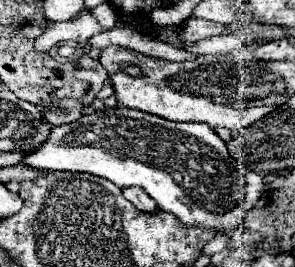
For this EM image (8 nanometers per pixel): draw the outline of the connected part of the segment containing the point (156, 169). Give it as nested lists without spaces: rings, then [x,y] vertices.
[[[124,106],[86,114],[76,122],[52,128],[46,144],[36,148],[36,152],[28,154],[24,162],[40,170],[88,172],[88,174],[106,178],[120,188],[140,186],[156,200],[160,210],[172,212],[182,224],[202,226],[202,228],[224,232],[224,234],[232,234],[244,222],[248,208],[252,208],[254,200],[260,198],[260,194],[264,192],[262,178],[252,170],[240,168],[238,162],[230,156],[226,142],[208,124],[172,122],[172,120],[146,114],[140,110],[130,110]]]

